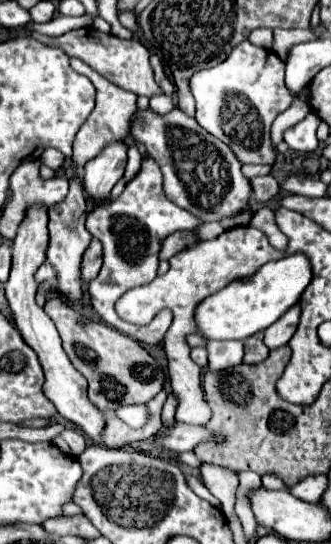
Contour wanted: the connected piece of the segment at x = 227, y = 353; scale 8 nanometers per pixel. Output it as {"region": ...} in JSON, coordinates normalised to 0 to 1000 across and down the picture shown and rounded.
{"region":[[[695,623],[695,627],[628,627],[628,678],[653,682],[671,675],[701,675],[731,667],[737,656],[737,631]]]}

